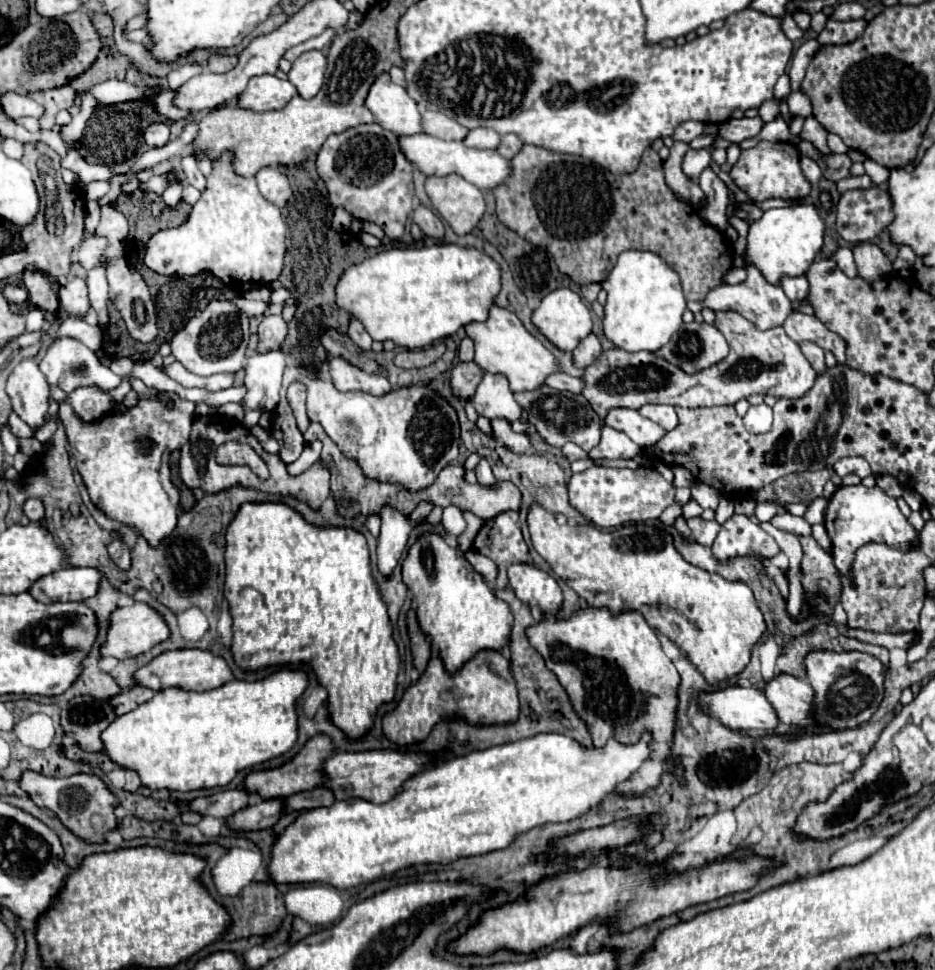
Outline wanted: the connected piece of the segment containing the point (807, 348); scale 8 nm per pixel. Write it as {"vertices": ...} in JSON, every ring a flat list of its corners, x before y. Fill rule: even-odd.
{"vertices":[[802,343,800,349,806,355,806,359,812,363,812,367,814,367,816,373,824,373,828,369,826,363,824,363,824,351,818,345,814,345,814,343]]}

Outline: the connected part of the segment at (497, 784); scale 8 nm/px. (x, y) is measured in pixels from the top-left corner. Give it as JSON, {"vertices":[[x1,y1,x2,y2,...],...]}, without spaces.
{"vertices":[[542,733,542,735,534,735,534,737,528,737,528,739,522,739,522,741,490,747,490,749,484,749,484,751,466,753,464,757,456,757,456,759,450,759,450,761,440,763,436,767,430,767,428,771,422,771,422,773,410,777,410,781,406,781,402,791,398,795,394,795,388,803,374,805,374,803,364,801,364,799,350,799,350,801,334,801,330,807,310,809,310,811,298,815,296,821,290,823,276,837,276,841,272,845,270,865,268,865,270,881,272,883,326,883,326,885,332,885,336,889,350,889,350,887,356,887,356,885,362,885,362,883,376,881,382,875,392,875,398,869,406,869,406,867,412,867,412,865,420,865,420,863,440,863,440,865,446,865,446,863,452,863,452,861,456,861,460,857,474,857,474,855,484,855,484,853,490,853,490,851,496,851,496,849,504,849,504,847,508,847,512,843,512,839,516,835,526,833,532,827,538,827,538,825,544,825,544,823,564,823,564,821,576,819,576,817,584,815,588,809,596,807,604,799,604,795,614,793,616,785,620,781,626,781,640,767,640,763,648,759,648,755,650,755,650,745,648,743,650,743,650,735,644,733,642,739,638,743,634,743,634,745,622,745,622,743,614,741,614,739,610,739,604,749,596,749,596,747,588,747,586,749,578,741,574,741,574,739,566,737,566,735]]}

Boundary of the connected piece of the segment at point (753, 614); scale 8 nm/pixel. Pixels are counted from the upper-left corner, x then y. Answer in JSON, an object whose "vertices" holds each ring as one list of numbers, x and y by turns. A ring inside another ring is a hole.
{"vertices":[[540,505,530,507,528,529,536,551,568,587,572,587,582,599,586,599,590,607,606,607,612,615,620,615,624,611,642,613,652,629,668,637,682,653,686,653,688,661,702,673,702,677,710,685,718,685,740,675,750,661,752,647,760,643,762,635,766,633,764,615,750,587,740,581,730,583,716,573,710,575,708,571,686,563,682,555,674,549,674,541,664,529,650,527,646,523,630,523,626,527,618,527,618,531,614,533,602,531,592,525,578,525,576,529,568,531,560,527,556,523,556,517]]}

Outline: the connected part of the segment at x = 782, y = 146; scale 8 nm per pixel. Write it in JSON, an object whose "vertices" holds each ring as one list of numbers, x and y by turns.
{"vertices":[[760,141,756,147,742,151,738,163,730,171,730,177,736,183,736,187,740,187,752,201,766,201,774,197,786,201,798,201,808,197,810,193,810,183,800,169,798,147,788,141,780,143]]}

